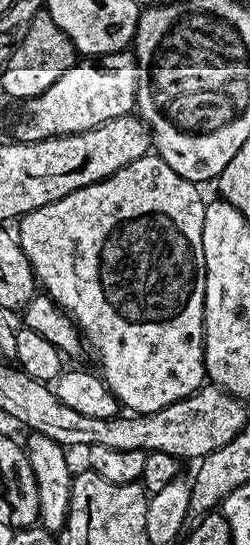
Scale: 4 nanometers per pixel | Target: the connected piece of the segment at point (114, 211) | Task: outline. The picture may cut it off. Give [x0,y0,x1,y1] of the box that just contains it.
[17,153,205,415]

